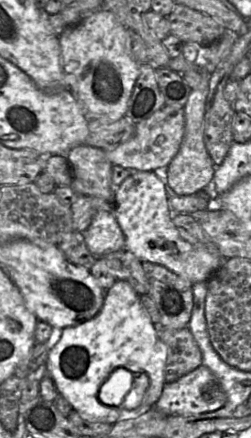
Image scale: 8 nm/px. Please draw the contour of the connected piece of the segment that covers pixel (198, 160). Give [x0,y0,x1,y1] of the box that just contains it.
[167,66,218,201]

